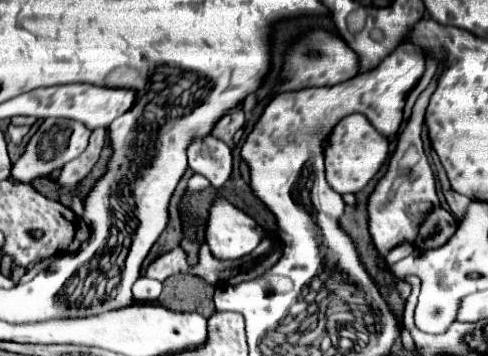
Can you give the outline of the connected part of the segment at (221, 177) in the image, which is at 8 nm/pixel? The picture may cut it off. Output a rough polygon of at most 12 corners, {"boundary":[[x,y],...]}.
{"boundary":[[213,135],[187,149],[189,167],[217,191],[231,175],[231,149]]}

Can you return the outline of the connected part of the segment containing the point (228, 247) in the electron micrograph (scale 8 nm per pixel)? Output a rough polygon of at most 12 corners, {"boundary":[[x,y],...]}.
{"boundary":[[215,193],[205,241],[215,259],[249,255],[265,229]]}

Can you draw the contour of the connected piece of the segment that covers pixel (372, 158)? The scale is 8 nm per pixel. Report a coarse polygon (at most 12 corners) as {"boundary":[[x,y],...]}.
{"boundary":[[365,115],[343,117],[325,151],[327,183],[361,191],[389,143]]}

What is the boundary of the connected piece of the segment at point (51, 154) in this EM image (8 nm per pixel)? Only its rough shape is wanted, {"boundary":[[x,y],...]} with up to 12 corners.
{"boundary":[[45,119],[11,177],[31,183],[79,157],[91,131]]}

